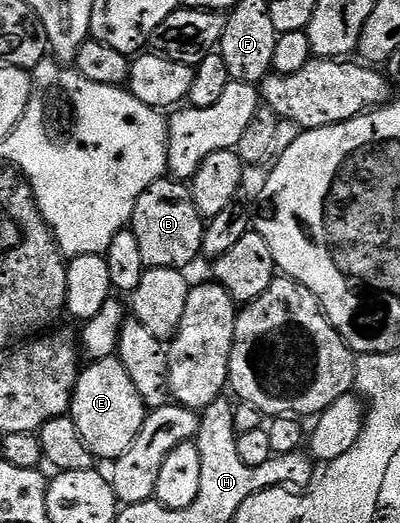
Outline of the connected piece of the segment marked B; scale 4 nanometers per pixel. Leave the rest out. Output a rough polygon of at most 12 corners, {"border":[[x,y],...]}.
{"border":[[159,178],[130,230],[144,267],[186,271],[205,219],[190,185]]}

